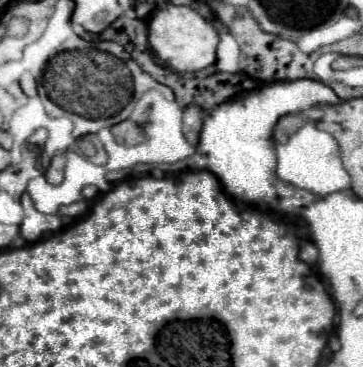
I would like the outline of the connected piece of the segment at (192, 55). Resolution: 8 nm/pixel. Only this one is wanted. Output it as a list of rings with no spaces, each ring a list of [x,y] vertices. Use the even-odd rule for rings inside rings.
[[[167,5],[167,9],[157,9],[149,19],[149,45],[159,59],[177,73],[195,73],[215,63],[215,49],[219,37],[217,31],[191,7]]]

